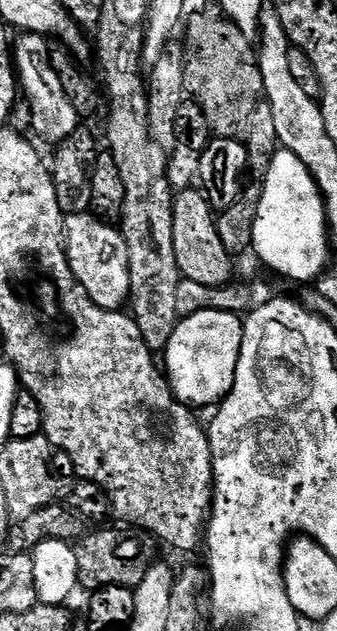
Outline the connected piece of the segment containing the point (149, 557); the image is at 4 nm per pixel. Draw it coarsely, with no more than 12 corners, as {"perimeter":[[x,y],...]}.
{"perimeter":[[104,527],[74,545],[79,583],[136,589],[156,537]]}

